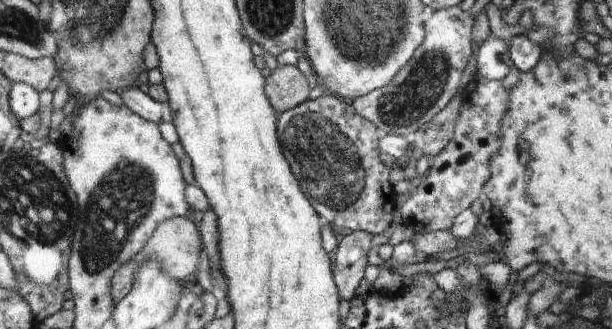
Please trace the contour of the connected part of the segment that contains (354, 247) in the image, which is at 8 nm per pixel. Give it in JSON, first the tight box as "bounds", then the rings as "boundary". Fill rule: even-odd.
{"bounds":[334,231,373,300],"boundary":[[[353,231],[337,244],[334,252],[334,284],[342,300],[352,300],[360,281],[365,278],[372,239],[373,235],[368,232]]]}

